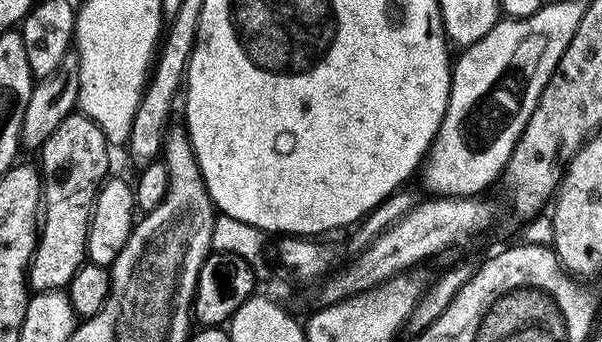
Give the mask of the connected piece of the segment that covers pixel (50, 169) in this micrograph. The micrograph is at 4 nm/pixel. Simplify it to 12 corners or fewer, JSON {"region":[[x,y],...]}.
{"region":[[73,110],[38,149],[42,219],[27,282],[67,289],[109,175],[108,139]]}

